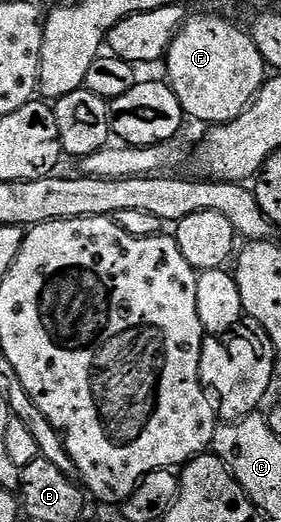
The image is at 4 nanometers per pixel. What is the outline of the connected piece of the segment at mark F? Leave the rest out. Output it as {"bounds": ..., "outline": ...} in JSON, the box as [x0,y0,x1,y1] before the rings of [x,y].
{"bounds":[165,16,265,126],"outline":[[[191,16],[183,21],[179,33],[167,47],[165,65],[171,89],[177,94],[184,113],[195,120],[200,120],[203,126],[227,124],[246,110],[259,94],[265,79],[265,65],[261,54],[257,54],[257,46],[253,46],[250,35],[243,32],[235,24],[222,20],[219,16]]]}

